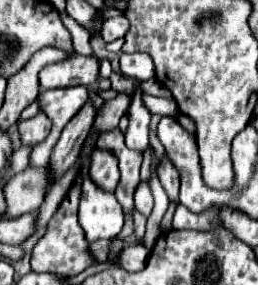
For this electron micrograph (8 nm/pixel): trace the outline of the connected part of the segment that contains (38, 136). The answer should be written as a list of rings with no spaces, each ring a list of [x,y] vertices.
[[[39,113],[33,119],[23,121],[19,125],[21,143],[27,147],[37,147],[39,143],[43,143],[47,139],[49,131],[51,131],[51,123],[47,123],[47,117],[43,113]]]

